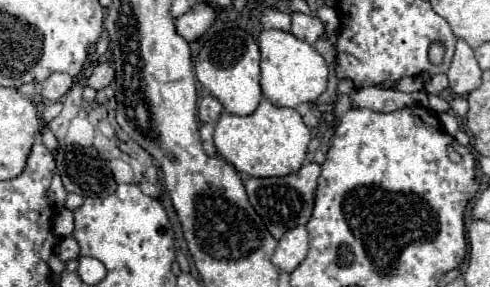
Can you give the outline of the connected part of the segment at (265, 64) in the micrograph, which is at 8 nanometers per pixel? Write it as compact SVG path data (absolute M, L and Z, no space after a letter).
M266 29L258 37L258 47L262 55L262 93L276 107L296 107L300 103L314 103L328 85L328 65L324 57L302 39L296 39L288 31Z

